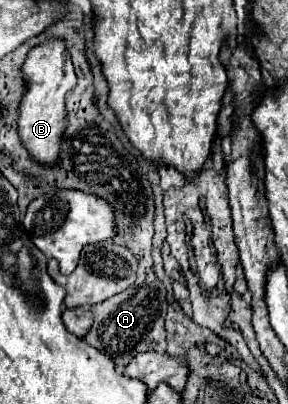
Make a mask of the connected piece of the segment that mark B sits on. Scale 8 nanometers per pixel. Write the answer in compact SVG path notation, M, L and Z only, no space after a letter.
M48 38L46 42L34 46L22 64L22 78L26 84L26 92L22 96L18 114L20 142L34 162L56 166L62 148L62 134L66 132L68 122L64 96L76 86L76 74L66 42L62 38Z

